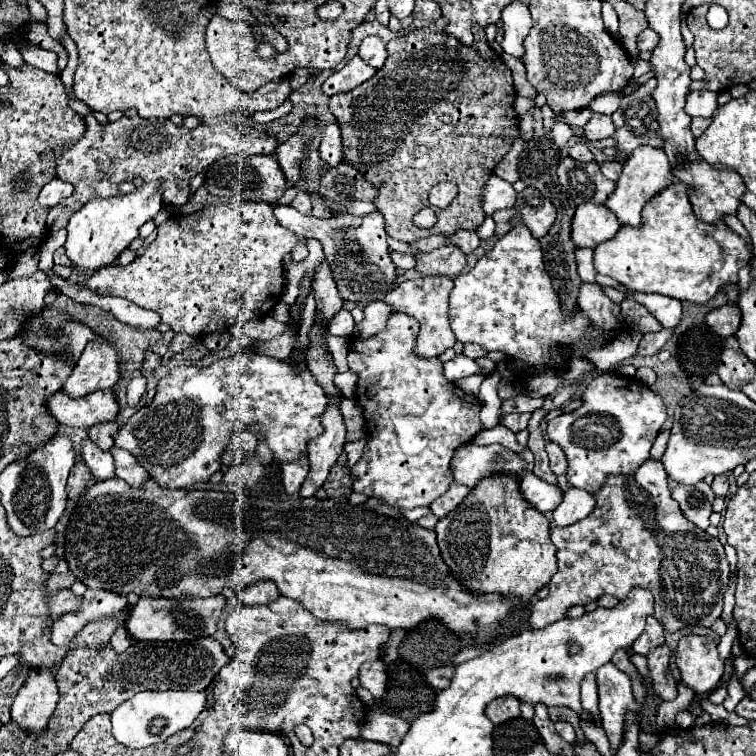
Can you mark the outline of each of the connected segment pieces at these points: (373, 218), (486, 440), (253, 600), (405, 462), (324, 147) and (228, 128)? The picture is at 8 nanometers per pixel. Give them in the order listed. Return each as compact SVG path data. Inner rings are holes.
M278 205L274 211L280 225L306 238L318 239L328 257L328 265L332 269L332 277L338 285L340 297L344 301L368 303L382 299L386 291L396 283L396 267L388 253L384 217L380 211L374 211L364 217L356 217L350 213L332 215L328 219L320 219L314 215L302 215L292 205Z
M498 423L498 425L492 427L492 429L482 431L472 443L476 443L476 445L492 445L492 443L500 443L500 445L504 445L504 447L516 451L516 453L520 453L520 451L524 449L524 447L516 441L516 435L514 435L508 427L504 427L502 423Z
M258 581L240 593L240 601L246 605L264 605L278 597L278 587L274 581Z
M390 313L388 325L382 333L364 341L352 339L348 353L350 371L358 373L356 401L362 405L368 425L368 443L364 455L352 467L354 491L364 493L366 497L382 499L394 509L430 505L434 499L444 495L454 481L450 471L452 453L464 443L470 443L482 431L482 421L478 417L482 403L444 379L442 363L438 359L420 359L414 355L416 331L418 327L412 317L404 313Z
M330 123L324 127L320 155L330 167L338 167L338 163L342 161L342 135L338 123Z
M92 115L86 119L86 133L74 143L56 151L56 175L74 185L74 193L48 211L48 229L58 231L68 225L72 213L96 197L118 195L118 183L142 177L144 181L162 179L162 199L166 205L184 205L190 193L190 179L216 159L242 149L240 129L234 121L204 123L196 129L174 125L170 119L122 117L114 123L100 125Z

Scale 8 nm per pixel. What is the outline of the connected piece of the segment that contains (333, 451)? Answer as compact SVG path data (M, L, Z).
M328 403L328 411L324 411L324 435L312 439L308 443L308 461L310 461L310 475L300 489L300 497L314 497L316 491L324 485L330 467L342 453L346 441L346 427L342 415L338 411L340 403Z

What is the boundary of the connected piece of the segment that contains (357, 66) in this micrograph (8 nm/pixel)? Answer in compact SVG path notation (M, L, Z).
M354 55L340 71L334 71L322 85L322 93L326 95L336 95L336 93L346 93L352 91L354 87L358 87L360 83L368 81L372 75L376 73L376 69L372 65L368 65L364 59L360 59L360 55Z

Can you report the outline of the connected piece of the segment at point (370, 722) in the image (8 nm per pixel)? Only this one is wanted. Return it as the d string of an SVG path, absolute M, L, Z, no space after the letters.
M372 713L364 723L360 723L360 735L364 739L388 743L390 747L396 747L408 729L410 725L404 719L388 713Z

